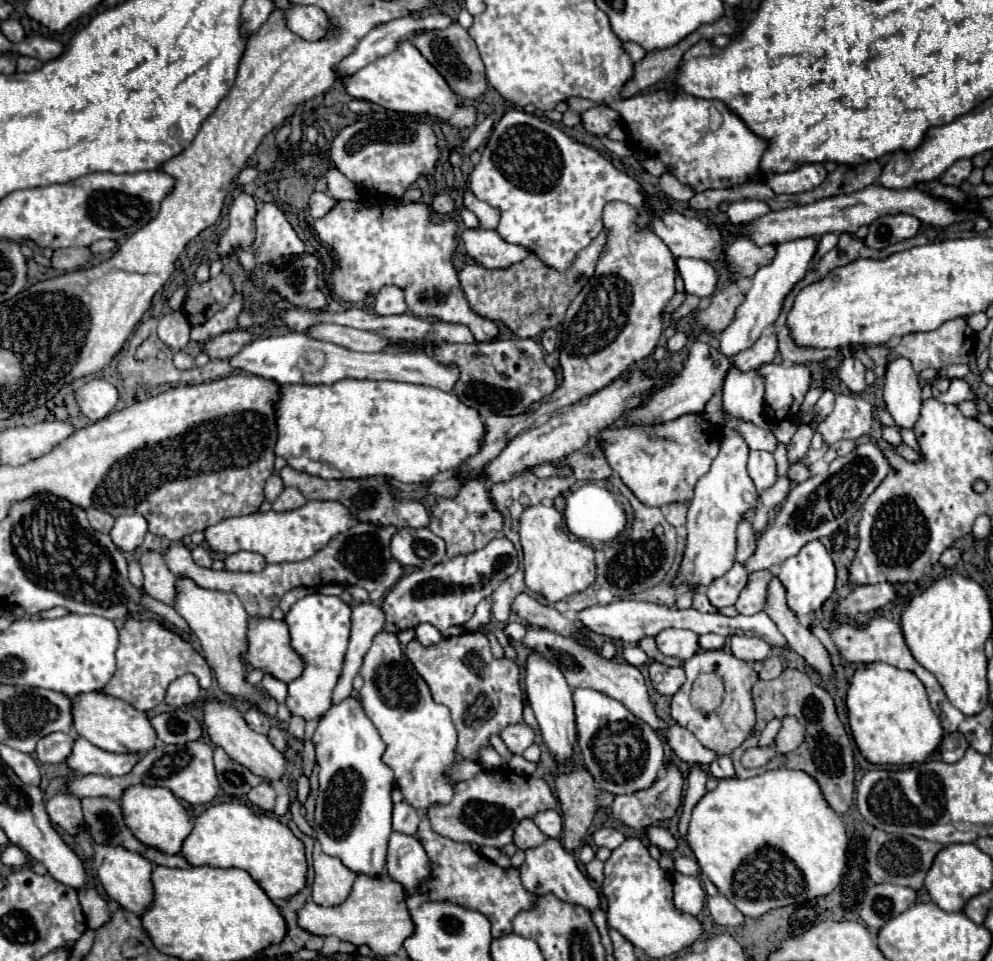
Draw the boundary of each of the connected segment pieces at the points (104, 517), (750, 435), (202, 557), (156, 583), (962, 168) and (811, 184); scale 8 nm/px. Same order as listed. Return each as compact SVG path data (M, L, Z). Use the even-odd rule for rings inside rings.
M88 509L86 513L88 513L88 521L90 521L92 529L96 529L96 531L100 531L100 533L108 533L108 531L112 529L114 519L108 517L108 513L98 511L98 509Z
M724 415L726 419L726 425L732 425L734 429L738 429L742 433L742 437L746 439L748 447L750 449L760 449L760 451L768 451L768 453L774 453L776 447L778 447L778 441L776 437L772 435L772 431L766 431L766 429L760 429L756 425L748 425L744 421L736 421L736 419L730 419L728 415Z
M198 545L198 547L192 549L192 559L194 559L196 565L200 565L200 567L210 567L210 565L212 565L210 551L208 551L204 545Z
M144 551L140 557L140 565L142 565L142 573L144 573L144 591L150 597L154 597L156 601L174 605L178 581L170 573L170 569L164 565L162 555L156 551Z
M960 159L940 177L940 181L946 185L962 185L968 179L972 169L974 169L974 165L970 159Z
M804 163L794 171L768 175L766 185L774 193L804 193L816 189L824 179L826 179L826 169L822 163Z

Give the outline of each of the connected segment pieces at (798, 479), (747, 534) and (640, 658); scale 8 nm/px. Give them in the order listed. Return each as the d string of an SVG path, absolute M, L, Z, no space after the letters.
M796 463L796 465L790 465L790 469L788 469L788 479L790 479L790 483L794 485L794 483L802 483L802 481L806 481L808 479L808 467L804 465L804 463Z
M754 511L746 513L742 523L738 525L738 551L736 551L736 561L738 563L746 563L756 551L756 537L754 537L754 531L752 531L752 517L754 517Z
M626 645L622 655L624 655L624 659L626 659L630 665L634 665L634 667L640 667L640 665L648 663L646 653L644 653L640 647L634 647L634 645Z

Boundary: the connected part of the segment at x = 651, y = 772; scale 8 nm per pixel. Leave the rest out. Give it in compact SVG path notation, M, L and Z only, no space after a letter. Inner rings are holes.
M576 689L574 709L576 709L578 745L584 763L594 781L600 785L600 789L612 795L622 795L652 785L664 763L664 751L662 741L648 723L638 719L620 701L610 699L594 689Z

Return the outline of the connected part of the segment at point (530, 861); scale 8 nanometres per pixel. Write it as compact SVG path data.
M546 839L540 847L526 851L526 861L520 867L522 871L522 883L528 891L536 895L548 895L552 893L556 899L572 905L582 905L586 911L596 911L600 907L598 891L588 883L588 879L582 875L582 871L576 865L576 859L562 847L558 839Z

